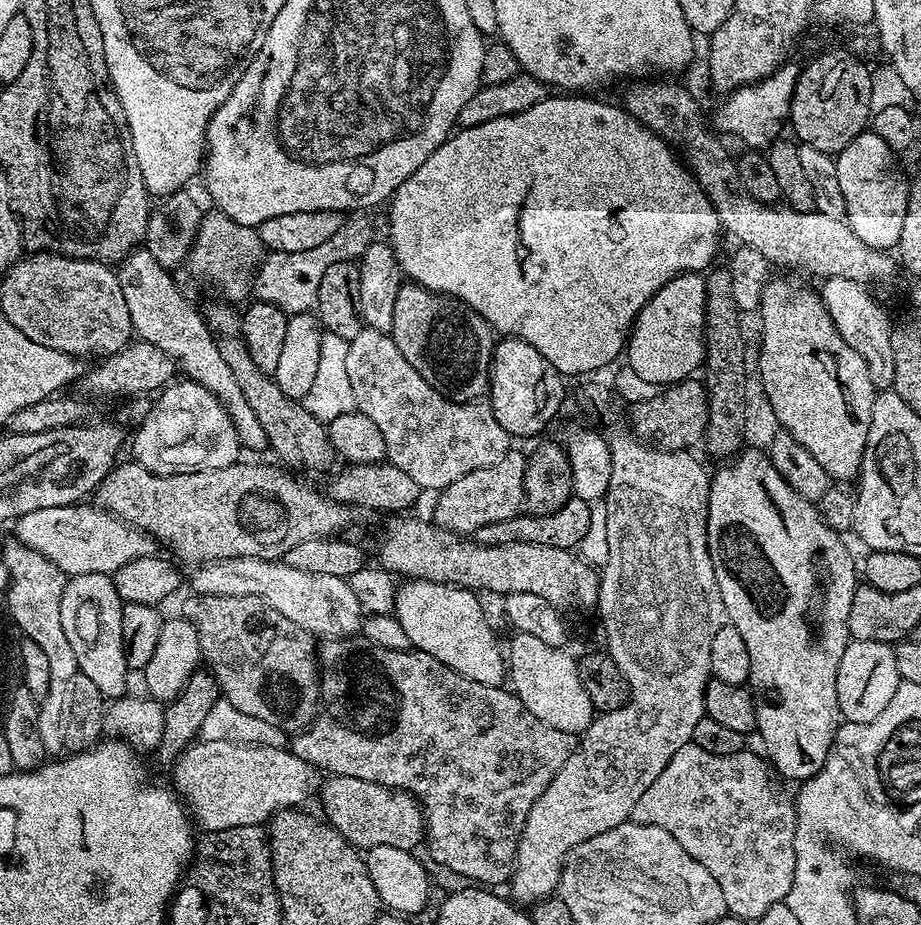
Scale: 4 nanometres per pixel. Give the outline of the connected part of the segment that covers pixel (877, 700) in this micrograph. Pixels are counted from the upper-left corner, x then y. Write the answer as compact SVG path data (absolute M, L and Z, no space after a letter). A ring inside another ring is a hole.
M849 639L846 650L842 650L842 662L838 662L836 685L838 686L838 706L841 717L850 724L874 722L890 698L894 698L894 690L902 683L898 674L896 649L882 640Z

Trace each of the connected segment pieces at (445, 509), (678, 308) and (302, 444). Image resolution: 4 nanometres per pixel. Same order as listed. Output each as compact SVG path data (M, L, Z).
M510 450L498 458L494 466L482 466L482 470L470 470L470 474L462 474L458 482L450 482L450 486L446 486L437 495L440 497L436 500L436 509L433 510L431 519L438 528L471 537L482 530L482 526L490 526L490 522L506 522L521 515L527 465L525 453Z
M686 272L674 277L658 294L646 302L646 306L636 316L636 323L626 341L627 367L646 378L646 382L657 386L667 386L677 380L687 380L696 367L705 363L704 355L704 307L706 306L706 286L704 276Z
M221 302L222 304L212 304L209 308L203 309L204 321L208 323L208 329L216 337L216 345L218 346L218 354L222 354L222 358L226 362L226 366L230 366L230 370L234 374L234 378L238 381L238 386L242 389L242 394L246 394L246 402L250 402L250 410L254 410L254 414L258 414L258 422L262 422L262 430L266 430L268 442L271 451L276 451L282 459L283 463L289 469L306 468L310 472L324 472L332 463L338 460L334 446L328 437L328 430L325 421L314 418L314 414L310 414L305 410L303 403L293 400L291 396L287 396L278 385L275 379L269 373L258 370L258 366L254 366L254 358L250 358L250 350L246 350L244 339L240 336L240 317L241 313L231 303Z

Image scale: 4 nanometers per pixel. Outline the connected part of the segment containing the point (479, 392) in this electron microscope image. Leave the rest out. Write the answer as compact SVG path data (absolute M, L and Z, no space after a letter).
M401 283L398 298L394 302L394 322L390 333L392 341L402 350L402 358L441 392L448 400L471 404L488 396L488 385L492 374L492 349L494 329L475 312L469 304L456 296L423 288L421 284Z

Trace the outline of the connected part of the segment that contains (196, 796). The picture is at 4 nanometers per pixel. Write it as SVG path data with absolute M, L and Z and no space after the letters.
M200 738L185 748L172 770L171 783L175 791L186 805L191 819L199 827L201 824L204 832L264 824L278 812L303 805L300 803L318 788L318 769L298 758L287 747Z

